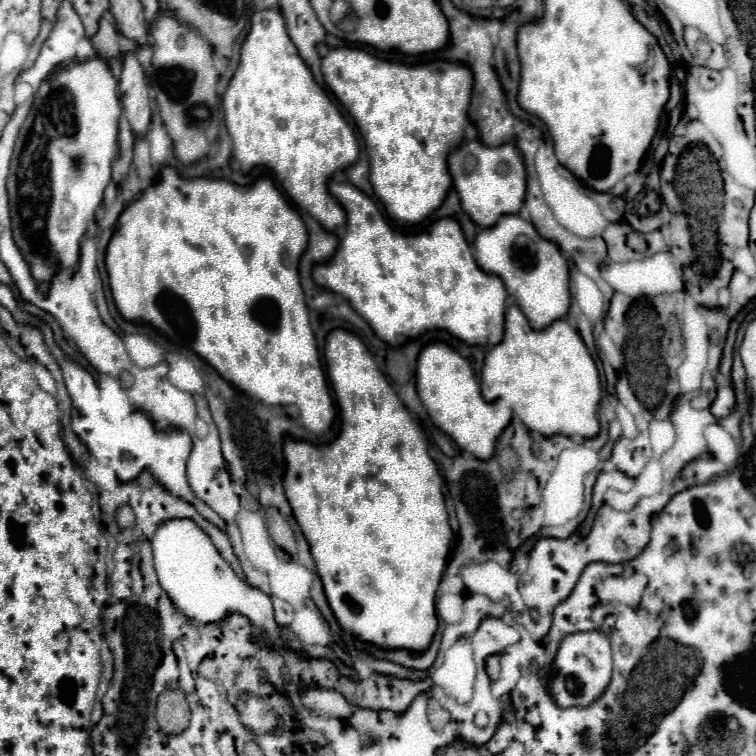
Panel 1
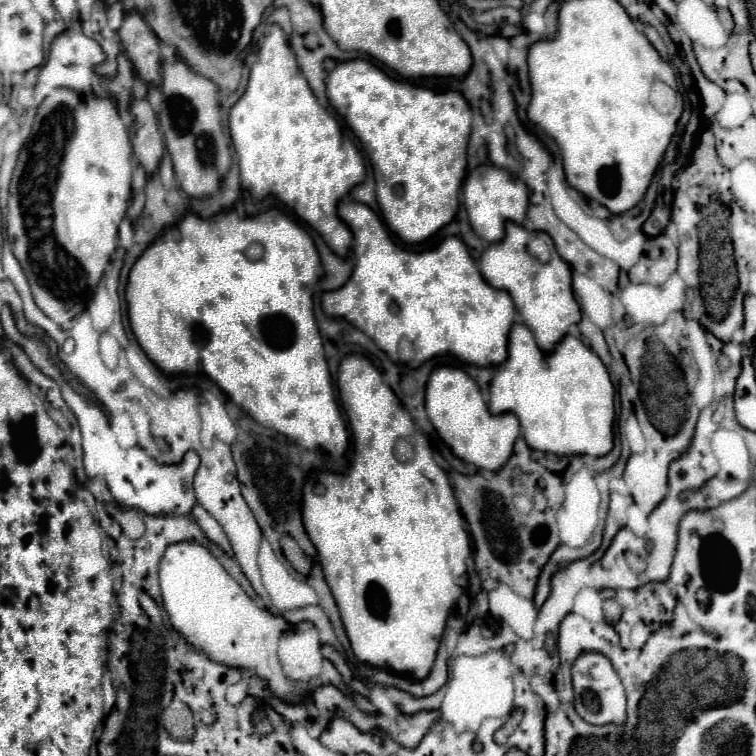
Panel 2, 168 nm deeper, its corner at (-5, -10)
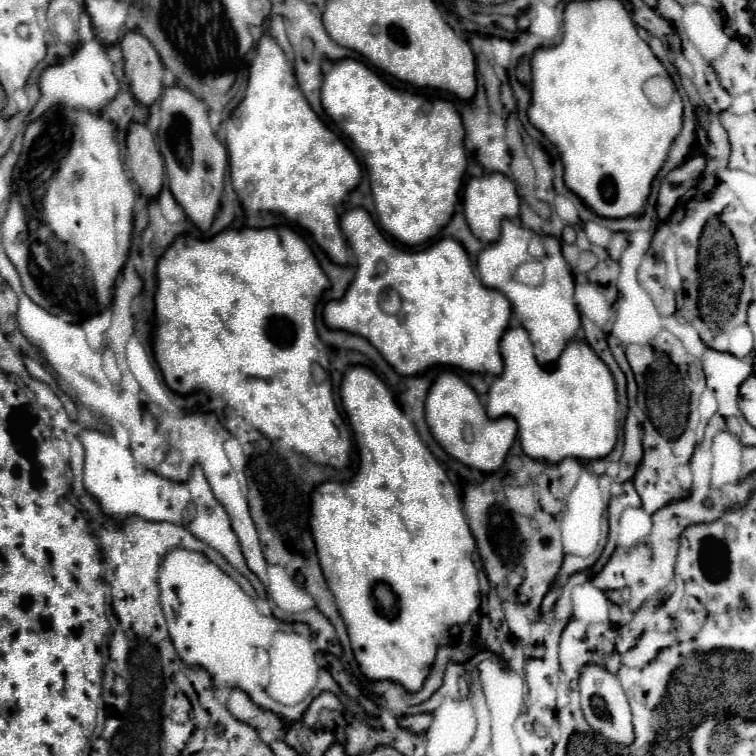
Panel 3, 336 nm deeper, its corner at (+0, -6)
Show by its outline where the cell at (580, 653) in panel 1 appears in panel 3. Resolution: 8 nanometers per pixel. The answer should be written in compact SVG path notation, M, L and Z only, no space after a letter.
M586 664L580 672L580 704L586 722L600 732L604 738L616 742L616 744L632 744L634 732L632 732L632 714L626 700L626 694L618 682L618 678L608 672L606 668L598 664Z

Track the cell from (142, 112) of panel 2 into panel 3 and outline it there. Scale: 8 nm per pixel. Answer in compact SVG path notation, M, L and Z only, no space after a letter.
M132 122L126 134L126 166L132 180L146 198L154 198L164 184L164 160L156 148L154 134L146 124Z

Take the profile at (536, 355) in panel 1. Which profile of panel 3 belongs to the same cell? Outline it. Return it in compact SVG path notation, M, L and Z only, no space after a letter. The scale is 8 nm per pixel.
M516 326L516 328L508 328L506 334L502 336L500 354L504 360L504 370L500 376L494 378L488 390L486 412L490 418L512 416L518 422L518 438L520 438L524 454L528 454L530 458L546 460L546 462L560 462L568 456L596 460L612 452L616 444L616 434L618 434L616 384L608 366L594 354L594 350L586 342L570 340L556 362L540 366L534 358L528 332L522 326Z

